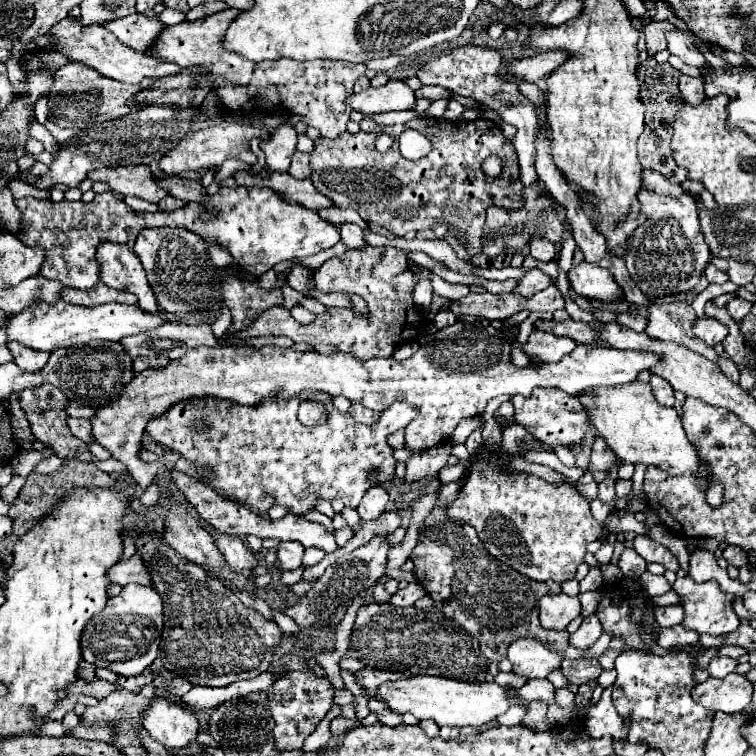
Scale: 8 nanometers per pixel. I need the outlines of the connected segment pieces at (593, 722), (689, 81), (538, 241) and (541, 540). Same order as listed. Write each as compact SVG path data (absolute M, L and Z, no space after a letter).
M604 688L600 702L588 710L588 716L584 722L584 730L588 738L612 736L612 740L624 740L628 734L628 730L624 730L622 718L616 714L616 708L612 706L610 692L612 688Z
M682 74L680 76L680 94L682 94L684 102L688 102L690 106L698 106L706 98L702 78L688 78Z
M532 238L530 242L530 256L534 256L540 262L552 262L554 260L554 244L544 238Z
M482 446L478 450L478 454L472 456L464 484L462 484L456 500L446 508L446 512L450 518L462 520L462 522L474 526L484 548L488 548L494 558L498 558L500 562L512 566L520 574L524 574L532 580L538 580L538 582L554 580L554 582L562 584L564 580L574 578L578 564L584 562L586 544L592 540L598 540L598 536L602 536L602 524L598 524L594 520L588 500L582 498L570 484L566 484L566 482L550 484L550 482L530 476L526 472L510 470L506 466L506 454L490 452L490 450L486 450L486 446Z

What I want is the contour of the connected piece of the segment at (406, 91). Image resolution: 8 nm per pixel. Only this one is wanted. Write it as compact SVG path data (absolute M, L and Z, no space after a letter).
M390 80L382 88L368 88L360 94L352 94L348 104L364 114L380 114L392 110L410 110L416 104L414 90L402 80Z

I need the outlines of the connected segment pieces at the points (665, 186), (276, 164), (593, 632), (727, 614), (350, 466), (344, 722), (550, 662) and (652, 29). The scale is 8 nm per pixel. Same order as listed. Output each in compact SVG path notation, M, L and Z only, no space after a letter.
M642 170L642 186L646 190L652 190L656 194L664 194L664 196L680 196L680 194L686 194L684 188L680 184L674 184L674 182L668 182L668 178L664 178L662 174L656 174L656 170Z
M280 126L268 142L260 142L260 148L266 154L268 170L286 172L296 152L296 130L292 126Z
M590 614L588 618L582 620L580 628L574 634L570 634L570 642L574 644L574 648L584 650L584 648L590 648L600 636L602 636L602 626L600 626L596 614Z
M682 576L678 578L672 588L680 594L682 598L682 608L684 608L684 622L682 626L688 630L696 630L698 634L712 634L712 636L720 636L720 634L730 634L740 626L740 618L738 614L732 610L732 600L728 594L724 594L718 586L718 582L708 580L708 582L694 582L690 576Z
M296 396L290 400L266 398L260 406L240 406L236 402L216 402L216 398L194 398L192 402L184 402L184 406L170 406L160 418L152 418L148 422L146 432L168 450L178 452L190 464L196 466L200 474L208 480L208 484L222 496L246 504L248 508L264 514L272 506L284 506L296 516L304 516L314 510L318 500L342 500L346 506L356 508L366 490L372 486L386 486L396 478L396 458L392 446L388 446L388 436L400 428L406 428L420 410L408 406L408 402L396 402L388 406L380 420L372 426L358 424L350 414L342 414L332 406L332 398L328 398L328 420L324 424L306 428L298 422L298 402L310 396Z
M338 716L330 722L330 732L332 732L332 736L342 736L348 730L352 730L356 724L358 724L358 720L348 720L344 716Z
M520 638L512 642L512 646L508 646L508 658L512 662L512 672L526 680L546 678L552 670L560 668L562 662L560 654L548 650L534 638Z
M650 22L646 28L644 28L644 36L646 36L646 50L650 56L658 54L660 50L666 48L666 34L668 30L676 30L674 24L668 24L668 22Z

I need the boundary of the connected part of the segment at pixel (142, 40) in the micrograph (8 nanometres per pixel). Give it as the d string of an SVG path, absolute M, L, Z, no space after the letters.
M136 12L132 16L106 22L104 26L132 50L148 54L148 46L156 42L156 34L160 34L160 30L164 30L166 24L160 22L158 16L146 16Z

